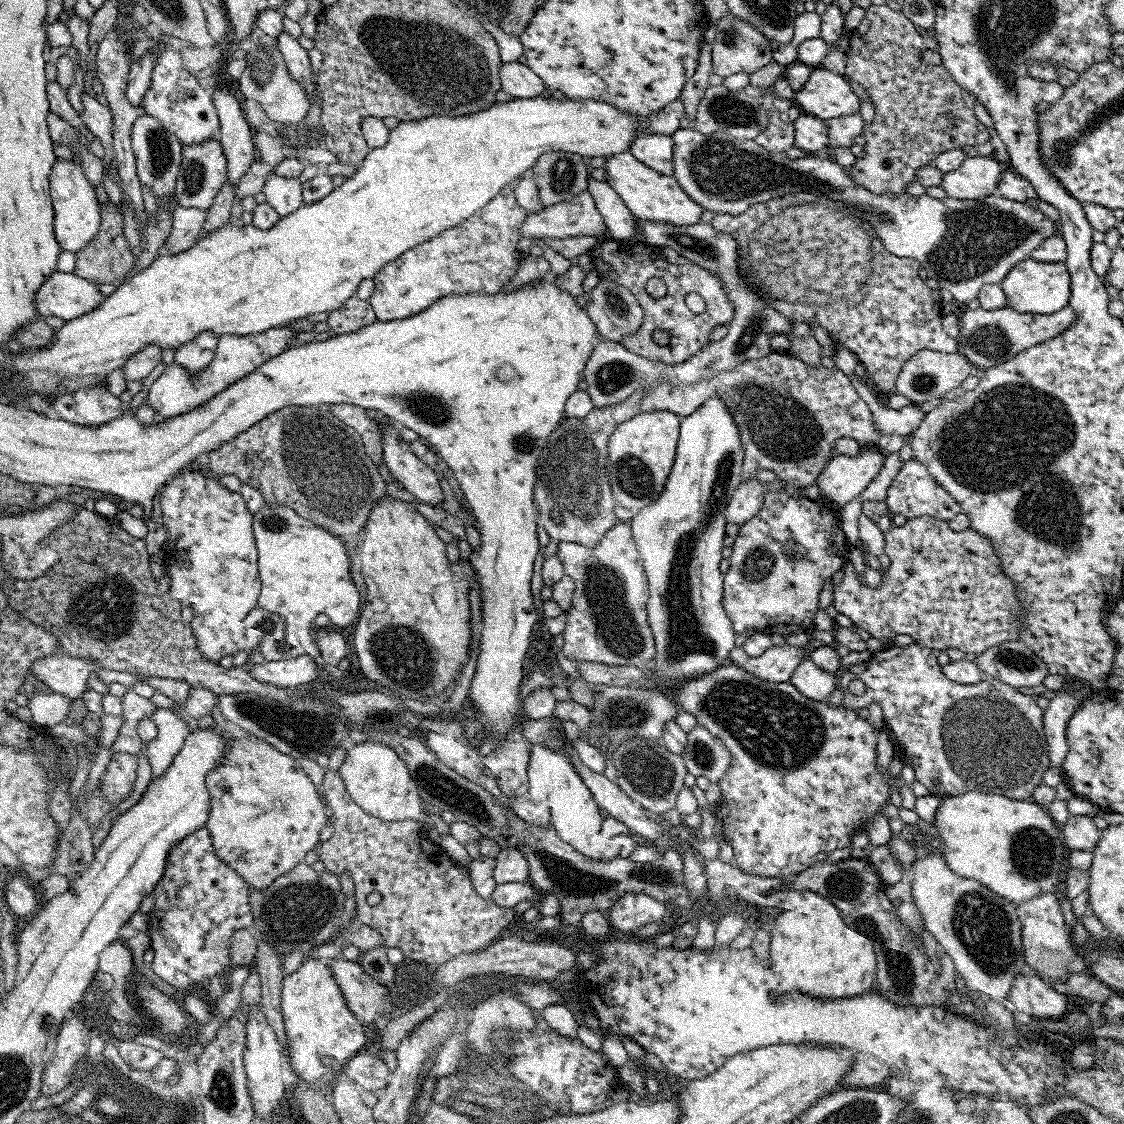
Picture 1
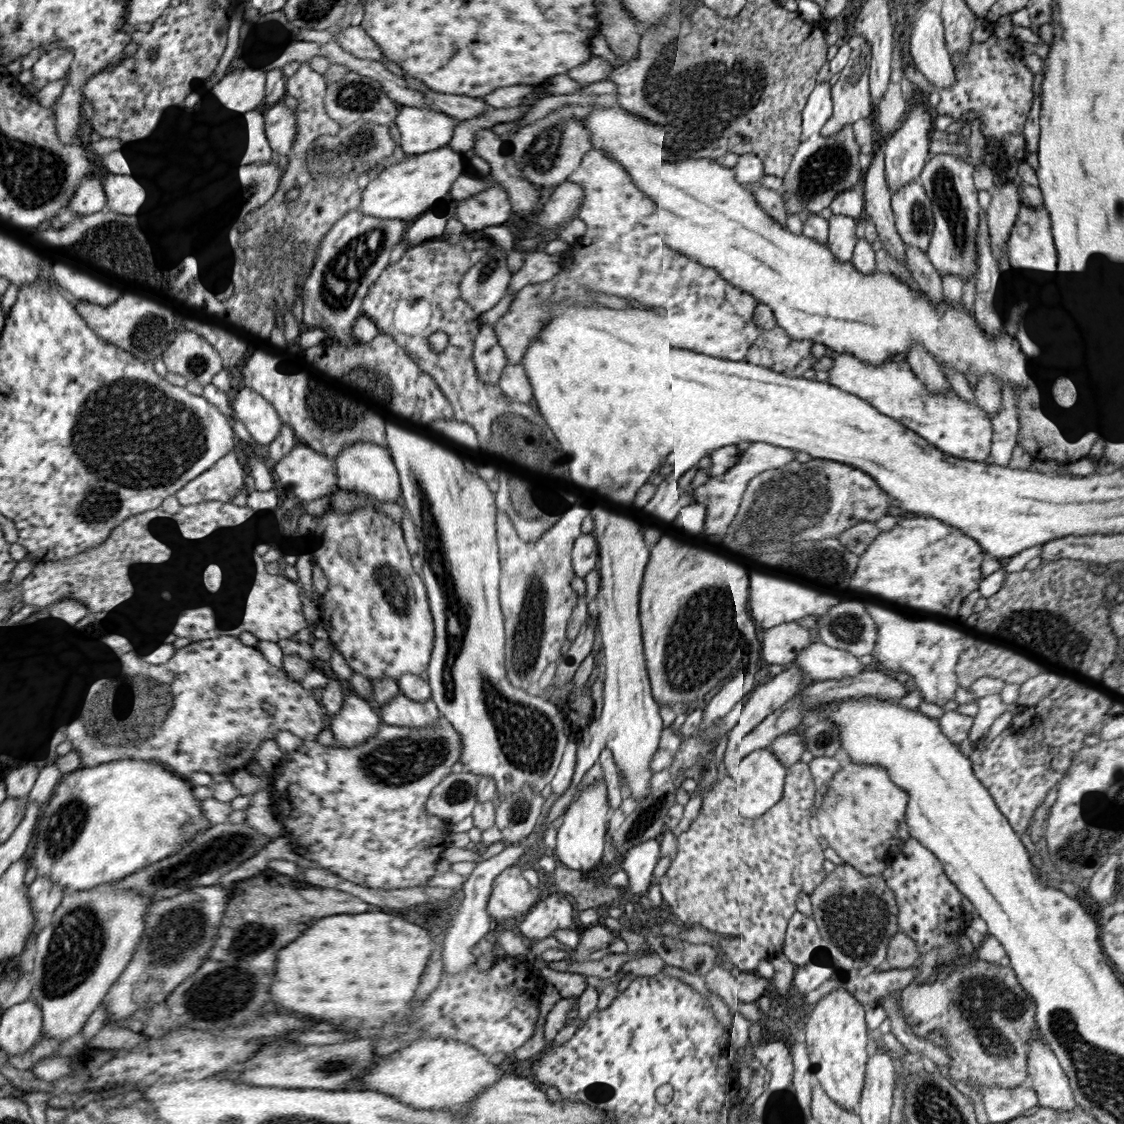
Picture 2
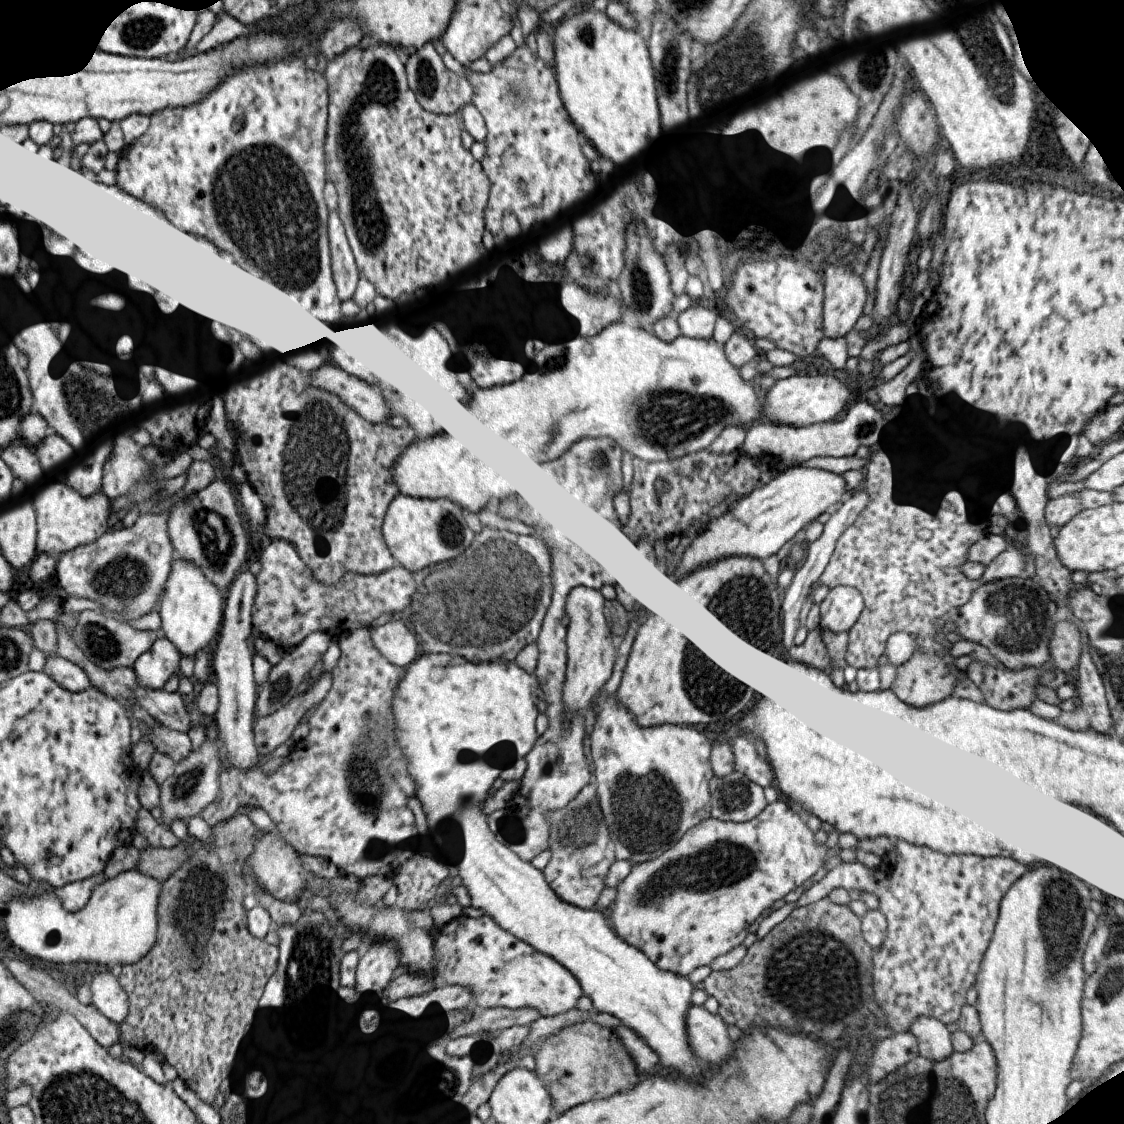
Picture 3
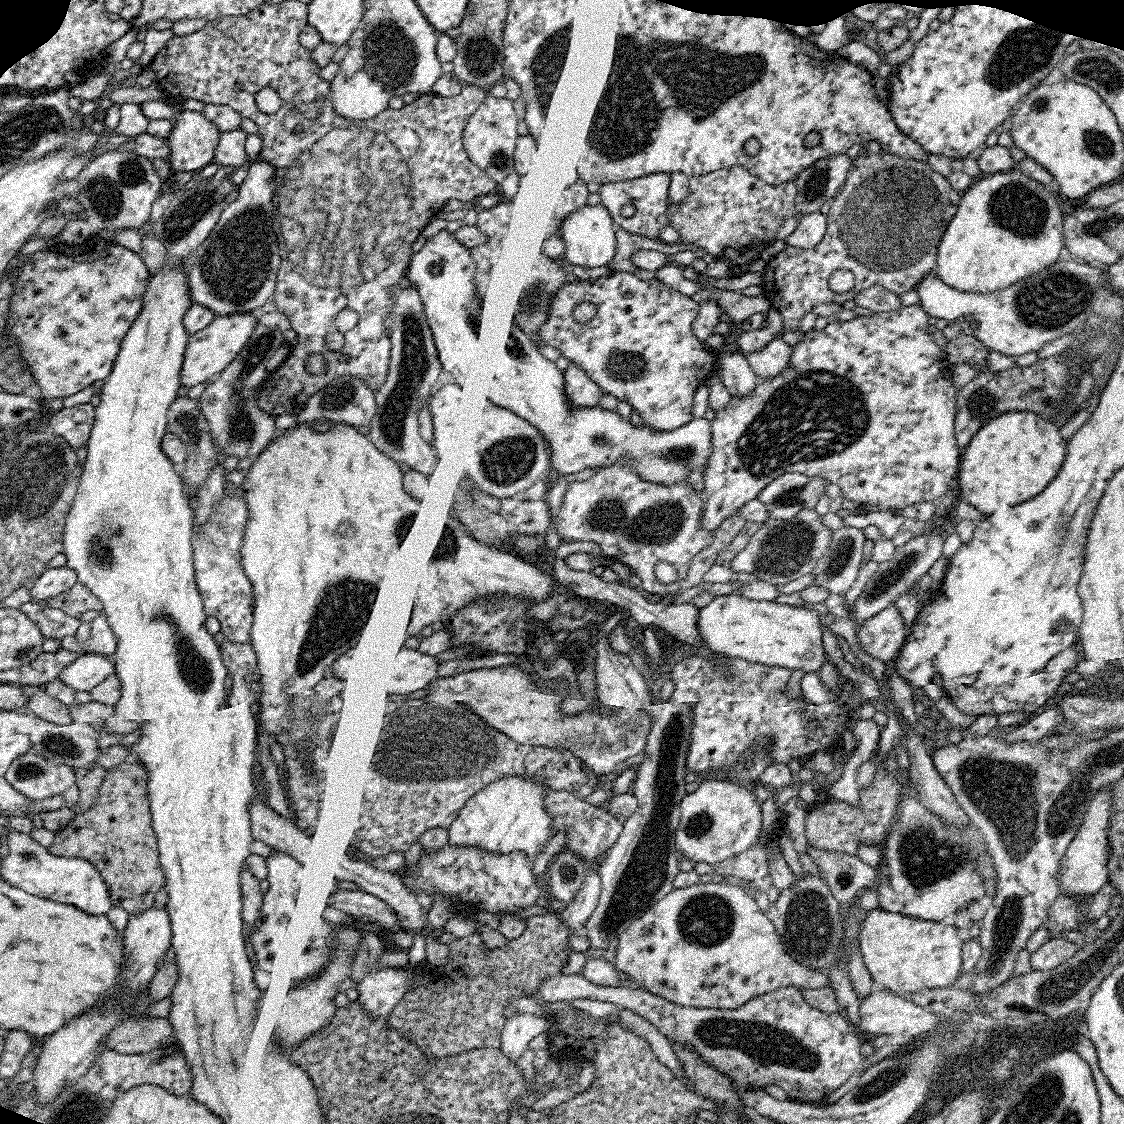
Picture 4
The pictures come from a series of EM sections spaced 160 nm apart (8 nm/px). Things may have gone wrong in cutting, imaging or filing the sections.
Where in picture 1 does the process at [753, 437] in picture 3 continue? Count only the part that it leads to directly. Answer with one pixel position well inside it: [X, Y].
[511, 867]

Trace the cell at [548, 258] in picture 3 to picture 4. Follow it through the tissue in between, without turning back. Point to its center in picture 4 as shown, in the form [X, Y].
[770, 361]

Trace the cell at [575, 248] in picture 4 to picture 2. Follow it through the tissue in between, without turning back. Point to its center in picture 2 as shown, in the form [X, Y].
[306, 475]

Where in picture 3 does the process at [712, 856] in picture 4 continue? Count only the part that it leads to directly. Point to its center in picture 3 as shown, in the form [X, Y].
[841, 606]

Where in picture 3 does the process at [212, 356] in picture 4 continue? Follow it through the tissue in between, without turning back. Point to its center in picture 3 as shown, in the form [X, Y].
[191, 613]

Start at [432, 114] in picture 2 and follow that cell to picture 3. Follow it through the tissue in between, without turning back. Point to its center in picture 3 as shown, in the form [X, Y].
[152, 670]

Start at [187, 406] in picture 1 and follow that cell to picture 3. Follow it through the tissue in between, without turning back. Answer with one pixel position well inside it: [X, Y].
[499, 968]

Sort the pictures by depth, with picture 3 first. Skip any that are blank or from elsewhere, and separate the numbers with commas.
3, 2, 1, 4

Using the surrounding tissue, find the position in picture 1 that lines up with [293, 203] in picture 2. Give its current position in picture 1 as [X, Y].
[786, 211]

